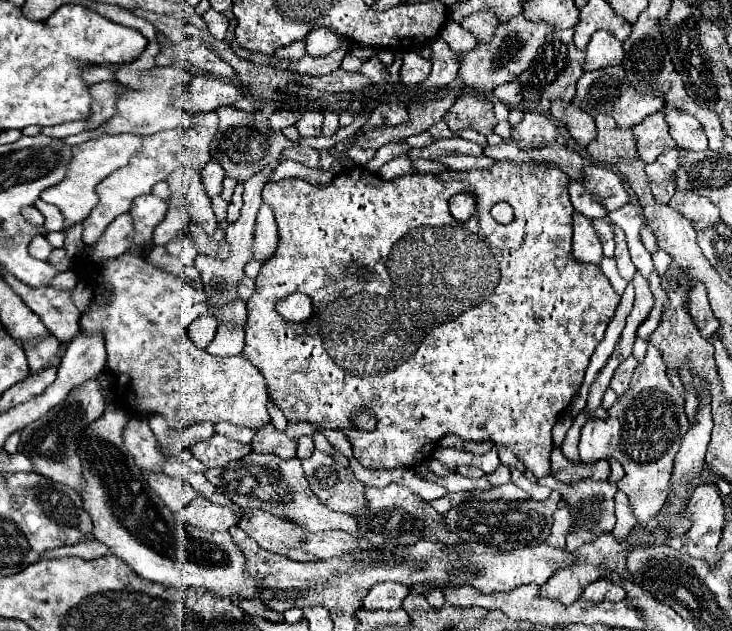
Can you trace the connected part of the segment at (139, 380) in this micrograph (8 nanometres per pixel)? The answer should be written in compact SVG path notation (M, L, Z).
M125 252L119 258L101 260L97 264L89 264L83 258L83 268L91 278L99 278L103 282L105 296L101 300L91 300L87 312L79 318L79 328L81 328L81 334L87 334L87 336L103 334L105 348L107 348L105 370L115 378L115 392L127 394L127 396L131 392L131 396L135 398L135 400L119 400L123 406L127 406L139 416L161 414L167 420L175 420L175 426L181 426L181 428L187 428L203 420L211 424L225 420L253 430L259 430L269 424L269 414L265 408L269 394L261 372L255 366L251 366L243 354L225 356L225 358L211 356L205 350L197 348L187 336L189 324L201 314L213 314L219 325L235 323L244 326L247 322L247 308L243 300L232 302L220 310L211 308L201 290L195 290L191 284L183 282L181 278L155 268L143 256L137 256L131 252Z

